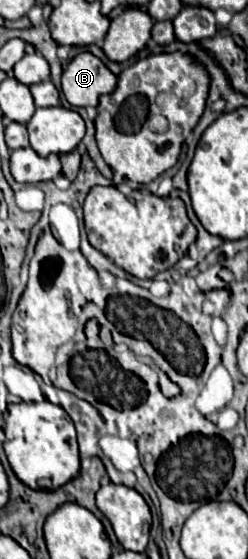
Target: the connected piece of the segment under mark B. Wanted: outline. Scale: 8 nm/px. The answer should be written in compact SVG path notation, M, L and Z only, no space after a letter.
M90 51L78 53L62 73L62 91L72 107L96 107L98 95L112 93L116 75Z

